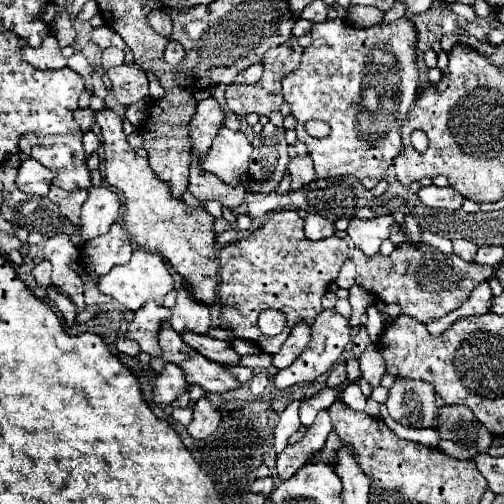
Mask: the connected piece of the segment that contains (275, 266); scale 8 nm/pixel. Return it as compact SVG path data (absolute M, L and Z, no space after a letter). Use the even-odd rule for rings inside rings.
M277 211L263 227L245 239L239 239L221 249L221 283L219 283L219 327L229 329L237 339L255 343L261 351L275 355L283 345L289 329L305 319L309 325L323 311L321 297L329 283L337 279L341 265L347 261L347 243L339 237L311 241L303 235L303 219L297 211ZM265 309L285 313L289 327L275 335L263 335L257 327L257 317Z

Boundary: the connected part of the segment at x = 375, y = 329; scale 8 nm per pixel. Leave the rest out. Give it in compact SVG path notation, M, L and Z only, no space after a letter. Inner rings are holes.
M369 307L369 309L367 309L367 323L365 323L365 327L367 327L367 331L369 331L371 339L373 339L373 341L377 341L379 333L383 331L383 321L381 321L379 311L377 311L375 307Z

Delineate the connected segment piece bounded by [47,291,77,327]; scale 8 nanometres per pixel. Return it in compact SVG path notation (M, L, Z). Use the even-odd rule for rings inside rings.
M49 291L49 301L53 303L53 307L55 307L55 311L59 311L61 313L61 317L63 317L63 321L71 327L73 323L75 323L75 315L77 315L77 307L63 295L63 293L59 293L59 291Z

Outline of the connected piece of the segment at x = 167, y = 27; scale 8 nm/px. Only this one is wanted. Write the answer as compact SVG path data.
M153 9L153 11L149 11L149 15L147 15L147 19L149 19L149 25L155 29L155 31L159 31L159 35L165 35L165 37L169 37L171 35L171 17L169 17L169 13L163 9Z

